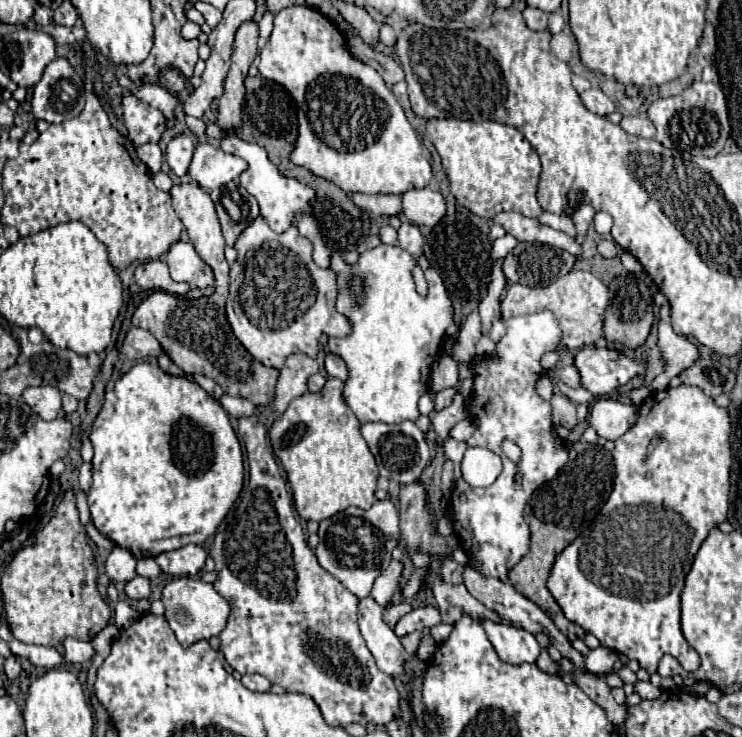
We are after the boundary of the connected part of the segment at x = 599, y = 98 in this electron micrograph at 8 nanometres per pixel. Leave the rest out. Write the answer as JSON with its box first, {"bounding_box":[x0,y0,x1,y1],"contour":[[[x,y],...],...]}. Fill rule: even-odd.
{"bounding_box":[580,88,616,116],"contour":[[[600,88],[586,90],[586,92],[582,92],[580,96],[582,96],[584,106],[586,106],[590,112],[598,114],[598,116],[608,116],[608,114],[616,112],[616,104],[614,104],[614,100],[608,98]]]}

